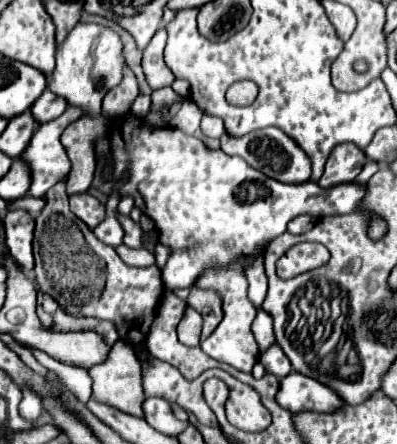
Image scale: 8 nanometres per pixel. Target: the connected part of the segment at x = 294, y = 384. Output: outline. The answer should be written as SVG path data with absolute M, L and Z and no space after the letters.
M291 372L281 380L277 402L291 412L335 412L337 408L345 406L333 388L299 372Z

